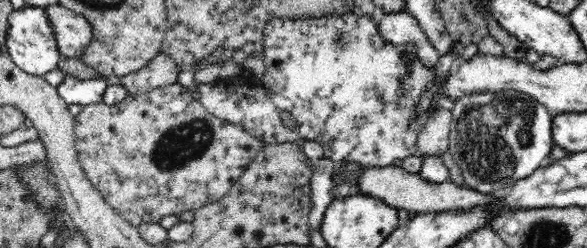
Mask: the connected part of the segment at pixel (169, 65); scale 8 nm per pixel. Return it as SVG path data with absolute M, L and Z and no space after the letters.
M160 52L143 69L121 76L120 84L129 96L145 94L169 84L177 84L180 71L170 55Z

